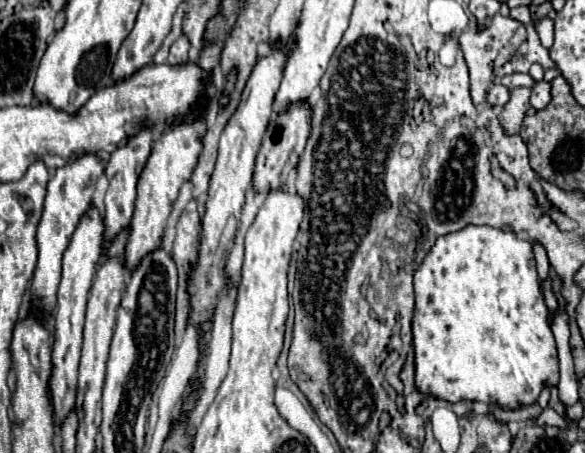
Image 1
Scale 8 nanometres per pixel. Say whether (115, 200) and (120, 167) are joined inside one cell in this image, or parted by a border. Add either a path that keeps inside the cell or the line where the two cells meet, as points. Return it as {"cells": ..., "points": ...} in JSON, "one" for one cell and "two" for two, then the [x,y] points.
{"cells":"one","points":[[126,194],[128,179]]}

